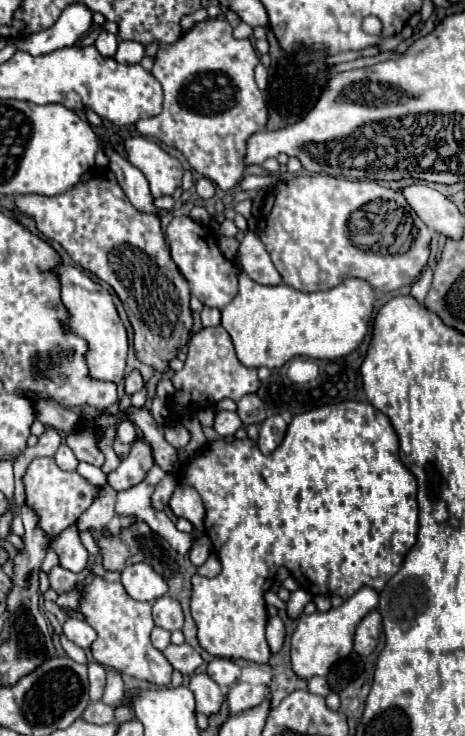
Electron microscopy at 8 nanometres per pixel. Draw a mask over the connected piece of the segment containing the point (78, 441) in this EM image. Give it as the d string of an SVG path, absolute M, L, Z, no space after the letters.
M80 428L76 434L66 436L66 444L72 448L72 452L76 454L78 460L84 460L92 466L102 466L104 462L104 454L96 448L96 440L90 428Z

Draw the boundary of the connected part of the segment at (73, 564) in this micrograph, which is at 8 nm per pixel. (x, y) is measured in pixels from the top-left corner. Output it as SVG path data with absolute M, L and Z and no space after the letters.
M76 526L68 528L68 532L62 532L52 542L54 552L60 558L60 566L68 568L70 572L82 572L88 564L88 552L80 542L80 536L76 532Z

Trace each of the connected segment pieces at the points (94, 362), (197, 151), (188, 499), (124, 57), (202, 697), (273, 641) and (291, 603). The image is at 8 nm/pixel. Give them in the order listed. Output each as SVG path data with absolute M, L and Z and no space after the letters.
M62 264L58 272L62 280L62 300L70 312L70 320L66 326L72 328L72 332L76 332L78 336L84 336L84 340L88 342L88 368L92 376L96 376L98 380L110 380L118 384L124 378L126 368L128 332L116 310L114 296L102 284L94 282L90 276L86 276L82 270L74 266Z
M224 18L194 24L176 44L158 48L152 76L164 90L164 108L158 116L138 120L136 130L178 148L198 174L222 190L234 188L244 172L246 138L268 124L266 100L254 80L258 62L252 42L236 40Z
M178 484L170 498L170 510L174 516L192 522L196 532L204 530L204 506L194 488L184 488L184 484Z
M120 42L114 58L120 64L138 64L144 58L144 46L136 42Z
M194 674L190 678L190 690L196 696L196 712L204 716L216 716L224 704L220 686L208 678L208 674Z
M272 616L272 618L268 620L268 626L266 626L266 638L268 638L268 644L270 644L272 654L278 654L278 652L282 650L284 636L286 636L284 622L280 620L280 616Z
M302 588L294 590L294 592L290 594L290 600L288 600L288 614L294 616L294 618L298 618L298 616L302 614L302 608L304 608L310 600L312 600L312 594L310 594L310 592L306 592L306 590L302 590Z

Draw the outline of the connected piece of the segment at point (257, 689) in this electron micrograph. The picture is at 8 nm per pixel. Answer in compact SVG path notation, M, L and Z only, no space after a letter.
M240 682L238 686L230 686L230 692L226 696L226 702L232 710L232 714L236 712L246 712L256 708L258 704L264 702L264 698L268 696L268 686L264 684L248 684L248 682Z

